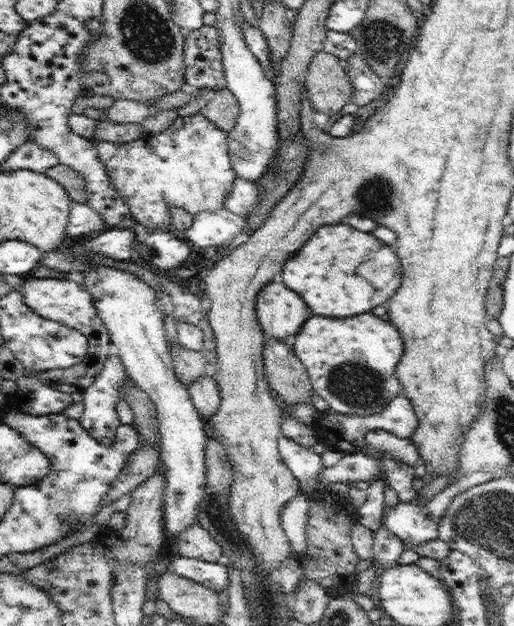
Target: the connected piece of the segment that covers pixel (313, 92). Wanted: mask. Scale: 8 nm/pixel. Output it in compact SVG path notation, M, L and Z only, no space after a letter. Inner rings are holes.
M318 52L309 63L305 92L316 113L337 114L353 98L345 64L334 54Z

